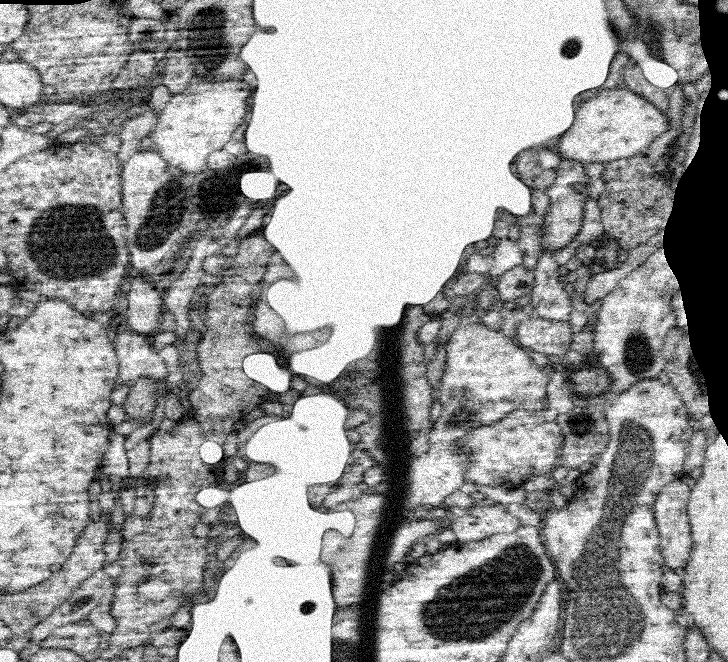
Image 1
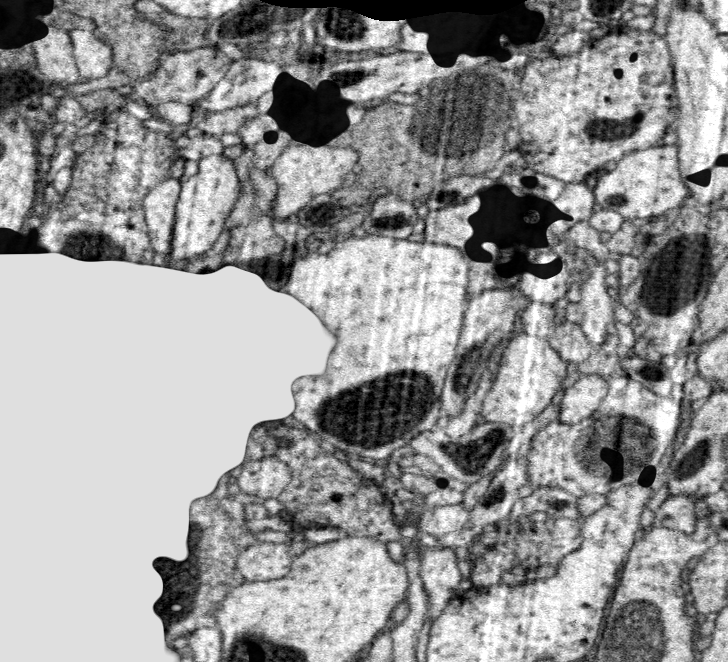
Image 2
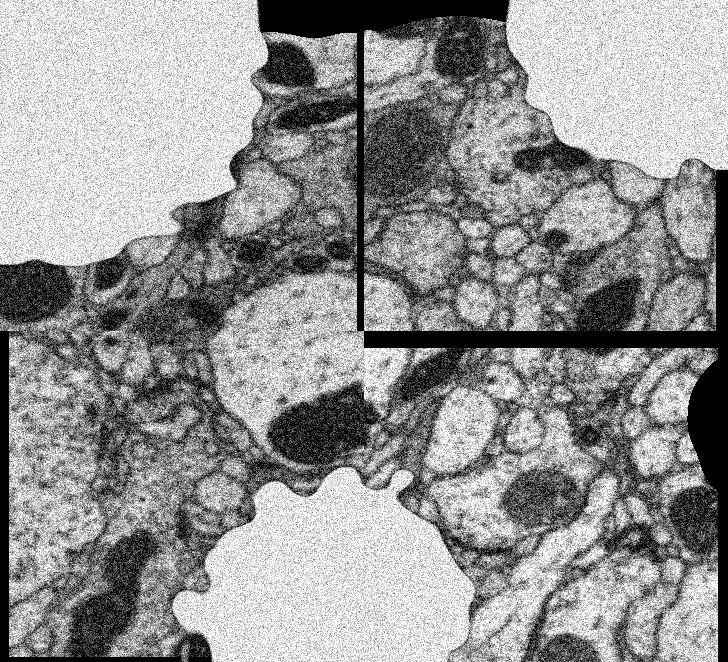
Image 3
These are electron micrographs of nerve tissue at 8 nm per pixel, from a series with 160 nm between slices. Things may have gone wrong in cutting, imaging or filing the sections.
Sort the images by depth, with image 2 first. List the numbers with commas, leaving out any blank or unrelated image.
2, 3, 1

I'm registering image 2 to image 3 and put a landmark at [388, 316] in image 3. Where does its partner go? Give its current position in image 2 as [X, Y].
[470, 283]

